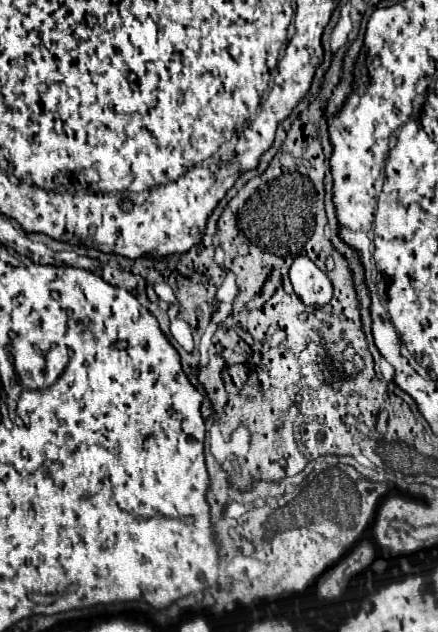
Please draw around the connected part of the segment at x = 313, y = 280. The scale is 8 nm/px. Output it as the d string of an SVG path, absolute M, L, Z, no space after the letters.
M299 256L293 260L289 278L297 298L307 306L325 306L331 300L333 288L323 270L319 270L307 256Z

